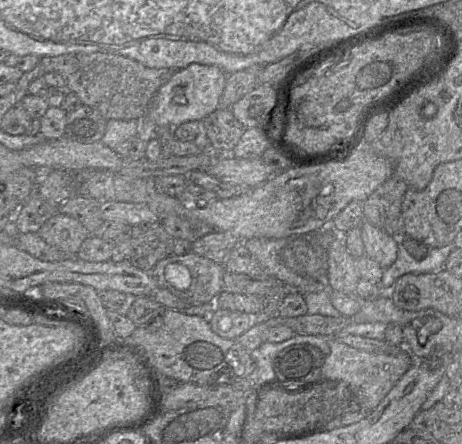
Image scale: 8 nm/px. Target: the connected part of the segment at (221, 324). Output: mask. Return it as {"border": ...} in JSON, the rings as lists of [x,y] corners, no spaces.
{"border":[[[210,308],[208,322],[218,336],[236,340],[252,326],[254,317],[239,311]]]}

